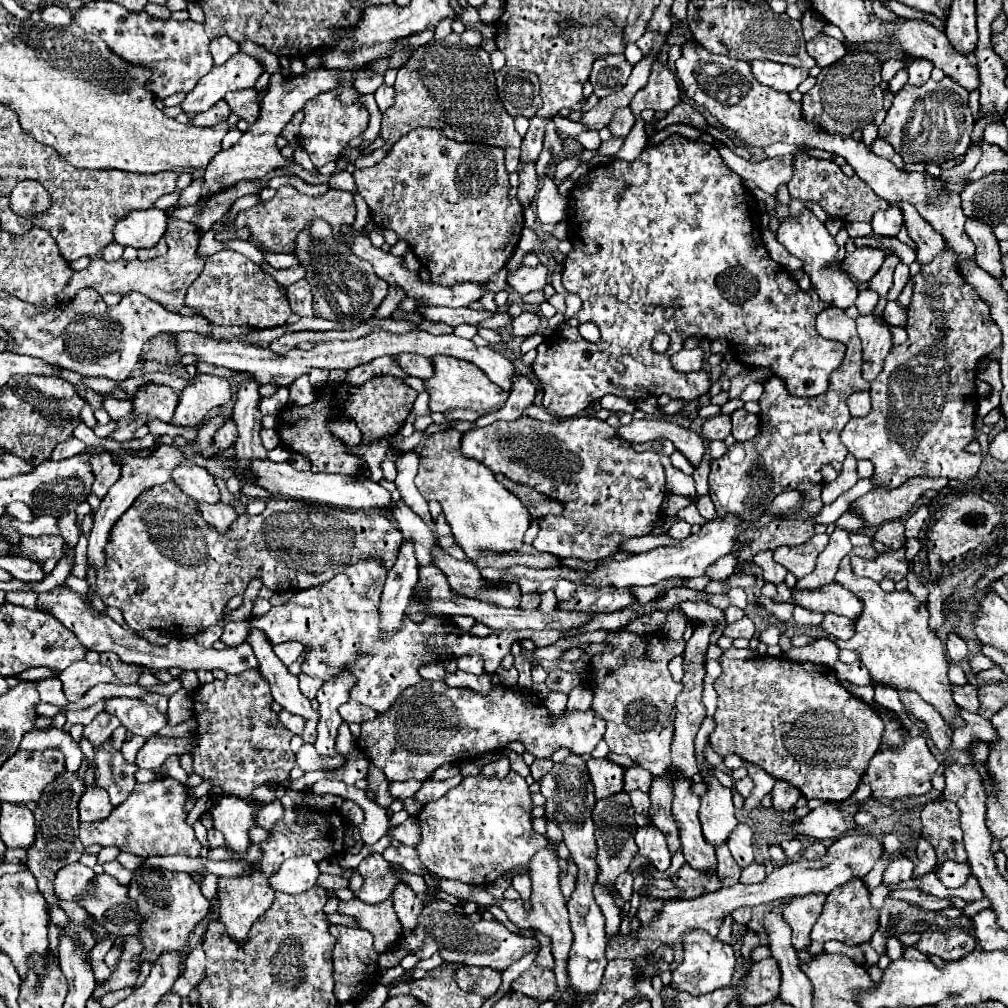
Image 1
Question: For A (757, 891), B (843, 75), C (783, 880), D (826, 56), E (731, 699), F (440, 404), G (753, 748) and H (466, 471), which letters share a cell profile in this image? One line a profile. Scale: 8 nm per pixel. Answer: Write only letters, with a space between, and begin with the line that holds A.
A C
B
D
E G
F
H

